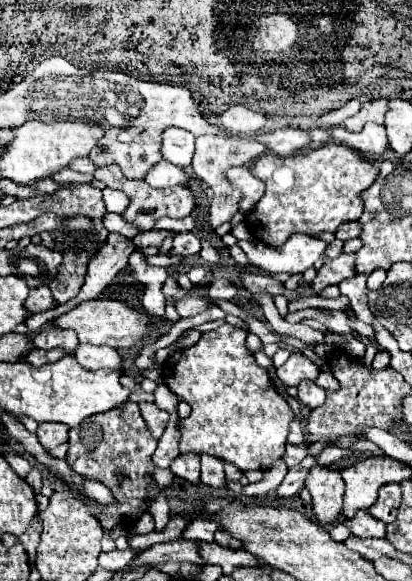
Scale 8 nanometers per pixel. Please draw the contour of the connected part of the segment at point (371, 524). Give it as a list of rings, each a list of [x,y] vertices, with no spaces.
[[[359,510],[353,520],[345,520],[345,526],[359,538],[385,538],[387,534],[387,526],[381,520],[375,520],[367,510]]]

